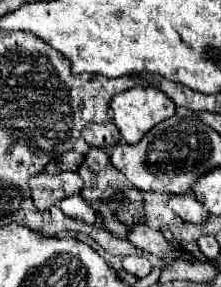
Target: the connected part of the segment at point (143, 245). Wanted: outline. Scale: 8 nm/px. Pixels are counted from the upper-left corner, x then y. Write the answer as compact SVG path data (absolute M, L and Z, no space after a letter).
M133 224L131 232L127 232L127 240L133 246L137 246L139 250L145 250L145 252L149 252L153 256L173 256L173 258L183 258L183 260L193 262L191 254L179 254L177 250L173 250L169 246L169 242L161 236L161 232L151 230L145 224Z

